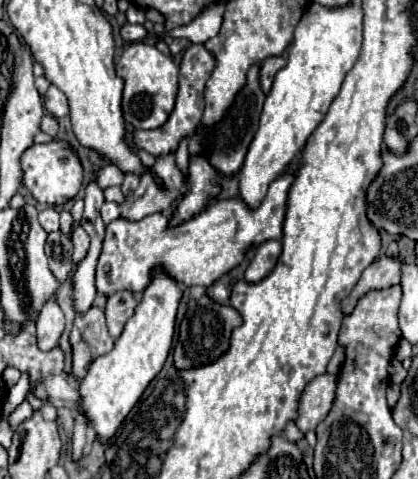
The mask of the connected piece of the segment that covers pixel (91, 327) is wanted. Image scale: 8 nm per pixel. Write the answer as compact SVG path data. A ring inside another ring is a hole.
M90 306L86 312L76 314L74 328L70 334L72 342L72 372L76 378L84 378L88 366L98 356L112 350L114 340L108 336L104 310Z

